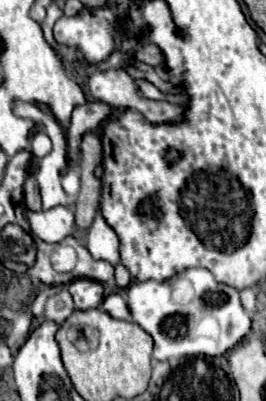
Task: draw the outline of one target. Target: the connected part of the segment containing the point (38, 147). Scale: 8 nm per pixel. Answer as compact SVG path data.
M38 131L38 133L34 133L32 135L32 147L30 147L30 151L32 151L32 155L34 157L44 157L44 155L48 155L50 153L50 149L52 149L52 141L50 141L50 137L46 135L46 133L42 133L42 131Z

